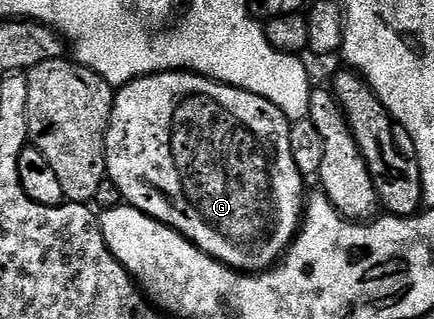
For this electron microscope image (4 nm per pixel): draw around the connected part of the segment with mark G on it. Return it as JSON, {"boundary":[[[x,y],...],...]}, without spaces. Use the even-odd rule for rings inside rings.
{"boundary":[[[179,71],[179,72],[154,72],[152,76],[141,76],[138,80],[132,80],[130,84],[124,84],[121,88],[116,89],[113,97],[113,113],[109,119],[109,129],[105,135],[105,171],[107,178],[115,184],[121,191],[122,201],[130,208],[137,208],[143,214],[147,214],[153,220],[157,220],[160,224],[173,228],[179,234],[183,234],[192,244],[199,250],[206,252],[211,258],[215,258],[219,262],[223,262],[228,268],[235,268],[238,272],[255,273],[266,268],[274,267],[282,259],[284,253],[289,251],[289,246],[296,236],[298,228],[301,226],[301,218],[303,215],[303,197],[306,195],[305,184],[306,177],[301,175],[299,166],[295,166],[295,158],[291,158],[291,142],[289,141],[289,126],[291,121],[283,114],[283,110],[279,110],[279,106],[275,106],[267,98],[263,98],[259,94],[251,94],[242,88],[233,88],[229,84],[219,84],[216,80],[210,80],[207,76],[199,76],[195,72]]]}

